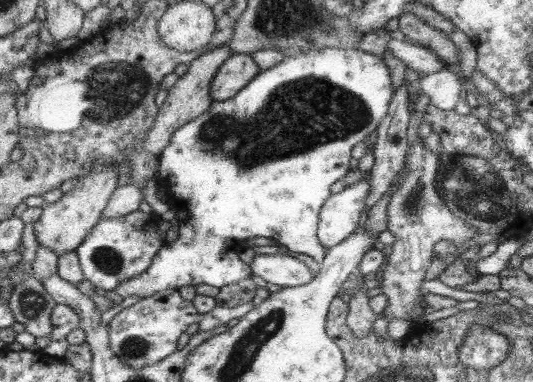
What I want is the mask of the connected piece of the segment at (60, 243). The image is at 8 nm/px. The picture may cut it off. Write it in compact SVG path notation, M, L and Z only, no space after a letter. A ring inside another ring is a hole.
M118 165L97 166L90 173L76 179L74 187L64 193L56 204L45 204L42 215L34 222L34 233L39 245L51 249L56 255L75 251L101 220L104 208L118 187Z

